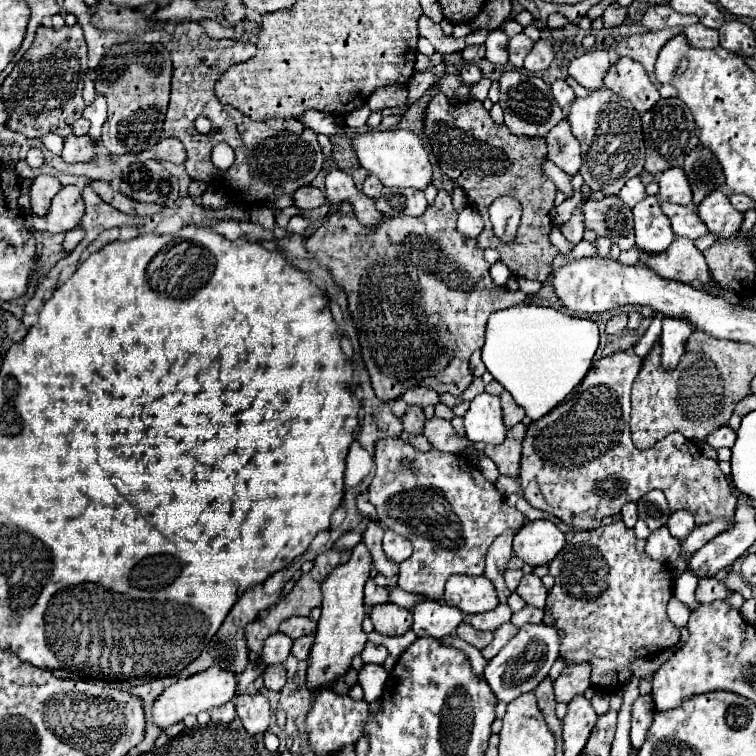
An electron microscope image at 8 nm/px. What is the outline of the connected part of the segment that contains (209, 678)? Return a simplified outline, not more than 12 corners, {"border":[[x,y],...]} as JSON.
{"border":[[218,664],[166,688],[152,716],[168,728],[236,696]]}

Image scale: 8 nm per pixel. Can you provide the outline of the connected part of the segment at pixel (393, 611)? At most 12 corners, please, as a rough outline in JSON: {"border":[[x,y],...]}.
{"border":[[396,604],[370,610],[374,630],[402,636],[412,628],[412,612]]}

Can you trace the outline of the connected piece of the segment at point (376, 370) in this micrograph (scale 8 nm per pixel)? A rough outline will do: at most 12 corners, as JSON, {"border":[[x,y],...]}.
{"border":[[446,190],[306,240],[348,294],[382,402],[460,396],[496,286]]}

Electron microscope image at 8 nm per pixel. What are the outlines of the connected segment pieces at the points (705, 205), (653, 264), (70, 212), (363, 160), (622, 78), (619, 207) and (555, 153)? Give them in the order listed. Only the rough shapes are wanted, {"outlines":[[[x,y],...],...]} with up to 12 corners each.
{"outlines":[[[720,190],[706,196],[698,216],[718,238],[740,232],[744,214]],[[688,238],[662,254],[640,254],[664,278],[706,282],[704,254]],[[64,186],[42,218],[26,214],[30,232],[68,232],[84,216],[76,186]],[[410,130],[354,138],[360,164],[388,188],[426,190],[432,164]],[[620,58],[608,70],[608,90],[640,114],[660,100],[642,64]],[[618,196],[588,200],[586,226],[634,248],[634,218]],[[568,120],[548,134],[548,160],[574,176],[580,170],[580,144]]]}

